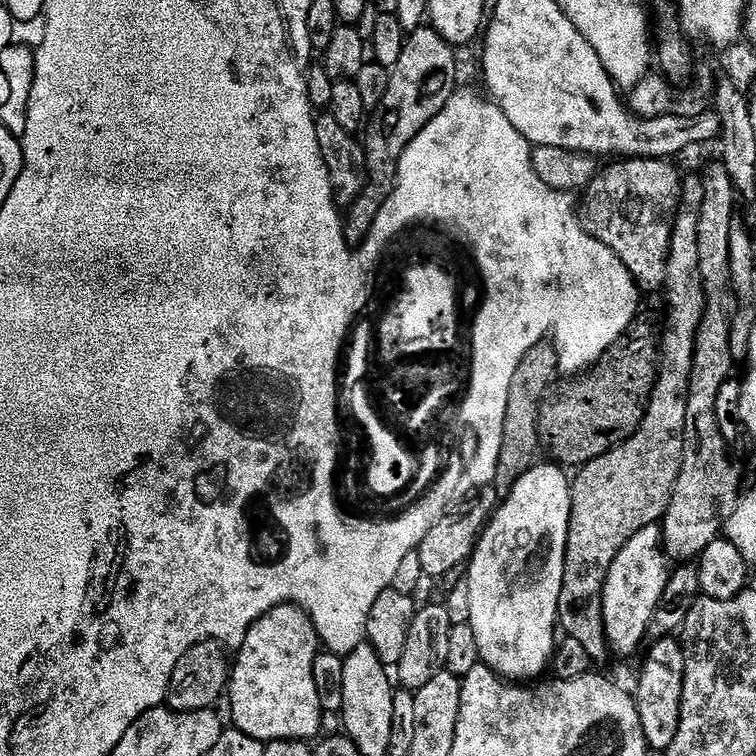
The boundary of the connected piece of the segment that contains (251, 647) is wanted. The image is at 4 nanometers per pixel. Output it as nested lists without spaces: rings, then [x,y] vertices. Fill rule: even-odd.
[[[278,604],[272,607],[269,612],[262,618],[255,620],[248,628],[248,633],[244,639],[244,645],[235,653],[234,663],[230,668],[230,683],[226,689],[226,700],[232,703],[232,720],[235,731],[244,732],[250,738],[255,740],[303,740],[311,741],[311,736],[319,737],[320,723],[323,722],[324,716],[320,713],[320,688],[316,685],[316,651],[321,651],[322,645],[320,635],[316,633],[316,623],[311,616],[300,607],[299,604]]]

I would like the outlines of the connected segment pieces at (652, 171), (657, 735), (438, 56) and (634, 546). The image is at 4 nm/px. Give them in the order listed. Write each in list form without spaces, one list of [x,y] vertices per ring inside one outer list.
[[[624,158],[609,164],[612,164],[609,168],[601,167],[583,189],[578,204],[580,219],[591,236],[598,237],[614,250],[614,254],[618,254],[645,293],[659,293],[666,278],[667,254],[680,202],[682,172],[672,165],[675,163],[671,159]]]
[[[665,638],[657,640],[651,645],[648,657],[644,660],[644,669],[640,672],[640,686],[634,691],[638,718],[642,726],[642,734],[646,738],[649,749],[653,753],[667,753],[674,742],[674,734],[678,734],[680,725],[680,707],[682,706],[682,686],[684,685],[684,645],[679,639]]]
[[[421,26],[415,32],[407,33],[398,62],[390,68],[386,98],[382,98],[382,102],[371,113],[370,119],[366,124],[366,131],[362,136],[364,153],[368,159],[368,178],[366,184],[370,192],[372,190],[377,198],[383,198],[388,195],[396,179],[396,167],[406,150],[406,146],[410,146],[410,142],[414,142],[417,134],[443,110],[446,102],[450,102],[452,93],[457,91],[456,56],[452,52],[455,52],[453,45],[447,44],[436,33],[435,28],[431,26]]]
[[[652,524],[648,528],[638,530],[634,538],[622,546],[622,550],[614,558],[614,562],[608,571],[608,577],[604,583],[604,629],[608,639],[608,647],[613,653],[620,656],[632,656],[640,648],[640,643],[645,643],[648,635],[648,623],[654,618],[654,610],[662,598],[662,590],[666,590],[670,575],[670,557],[664,551],[662,528],[660,524]]]

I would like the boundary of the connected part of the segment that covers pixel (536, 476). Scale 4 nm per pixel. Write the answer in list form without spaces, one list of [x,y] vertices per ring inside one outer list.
[[[537,463],[528,472],[522,474],[511,490],[503,497],[504,505],[491,513],[490,519],[476,542],[476,550],[466,565],[466,579],[470,586],[470,618],[469,626],[474,630],[474,638],[478,638],[478,654],[487,668],[493,670],[509,682],[532,682],[543,677],[549,671],[552,657],[556,655],[558,643],[558,621],[560,619],[560,596],[564,593],[564,567],[566,566],[566,550],[570,534],[570,518],[572,517],[572,485],[570,476],[559,463]]]

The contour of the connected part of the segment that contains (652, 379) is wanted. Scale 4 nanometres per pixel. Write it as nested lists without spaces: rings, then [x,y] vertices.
[[[637,319],[614,346],[604,355],[599,364],[587,369],[583,374],[573,375],[560,389],[544,397],[540,407],[539,433],[543,451],[548,451],[553,461],[561,465],[576,464],[583,466],[594,458],[606,454],[609,450],[628,440],[642,426],[655,389],[657,373],[661,365],[661,325],[652,320]]]

